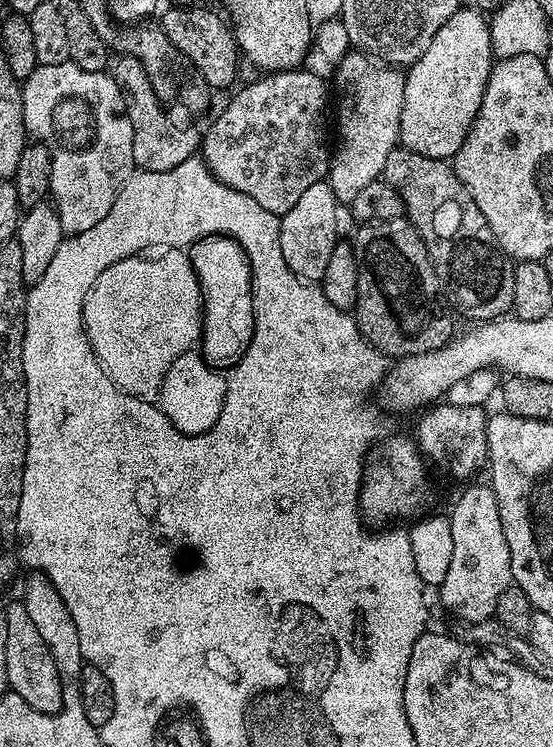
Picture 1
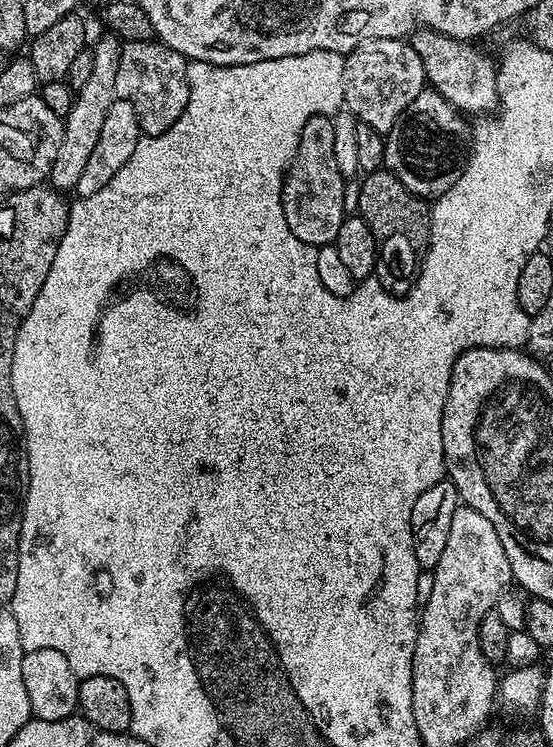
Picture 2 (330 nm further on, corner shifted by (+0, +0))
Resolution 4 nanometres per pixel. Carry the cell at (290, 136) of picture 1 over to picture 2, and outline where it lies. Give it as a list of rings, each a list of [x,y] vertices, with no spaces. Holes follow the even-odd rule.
[[[314,115],[306,122],[303,132],[300,135],[299,149],[296,151],[296,158],[288,173],[284,175],[282,186],[282,210],[286,214],[286,223],[297,238],[307,244],[335,244],[338,238],[338,230],[341,229],[346,213],[343,208],[344,187],[346,177],[338,170],[335,157],[335,133],[333,119],[326,115]]]

